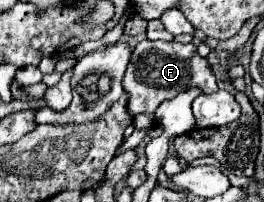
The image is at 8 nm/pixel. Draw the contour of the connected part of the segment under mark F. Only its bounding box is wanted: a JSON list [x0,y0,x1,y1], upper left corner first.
[122,41,218,117]

